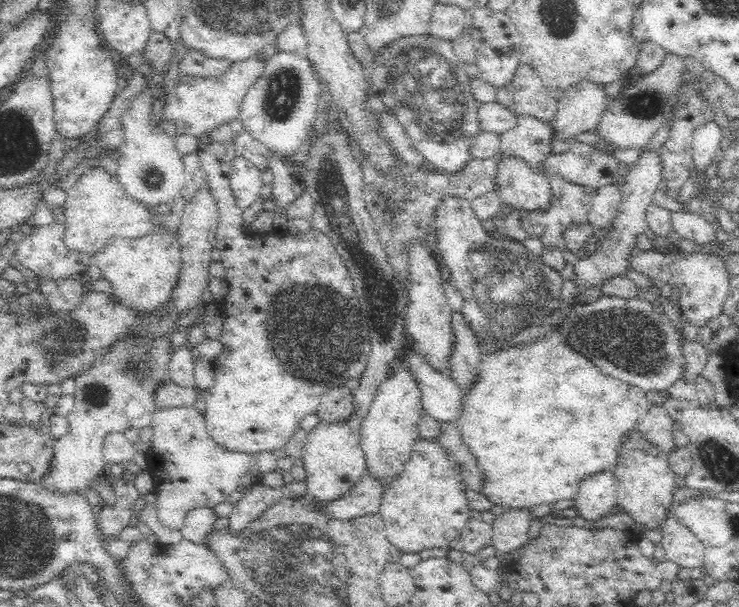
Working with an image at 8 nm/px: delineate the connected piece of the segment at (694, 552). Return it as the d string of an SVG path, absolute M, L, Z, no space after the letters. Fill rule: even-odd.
M670 516L661 526L661 546L665 558L682 568L702 568L705 546L696 535L680 522L678 517Z

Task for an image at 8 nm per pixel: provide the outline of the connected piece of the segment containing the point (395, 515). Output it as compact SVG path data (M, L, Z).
M419 438L400 474L387 484L379 515L386 525L388 540L400 552L419 553L422 549L448 548L448 544L466 528L470 502L466 498L467 482L460 463L436 440Z

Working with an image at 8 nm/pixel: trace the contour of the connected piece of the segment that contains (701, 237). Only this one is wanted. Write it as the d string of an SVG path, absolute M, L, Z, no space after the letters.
M678 211L670 213L672 228L681 239L695 243L710 243L716 241L716 231L701 216L689 212Z

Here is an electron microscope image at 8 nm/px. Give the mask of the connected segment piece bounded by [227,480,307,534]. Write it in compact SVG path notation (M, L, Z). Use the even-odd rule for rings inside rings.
M257 480L233 505L228 516L227 530L240 534L255 518L284 496L297 499L304 494L307 494L305 482L294 482L294 484L288 484L286 488L270 488Z

